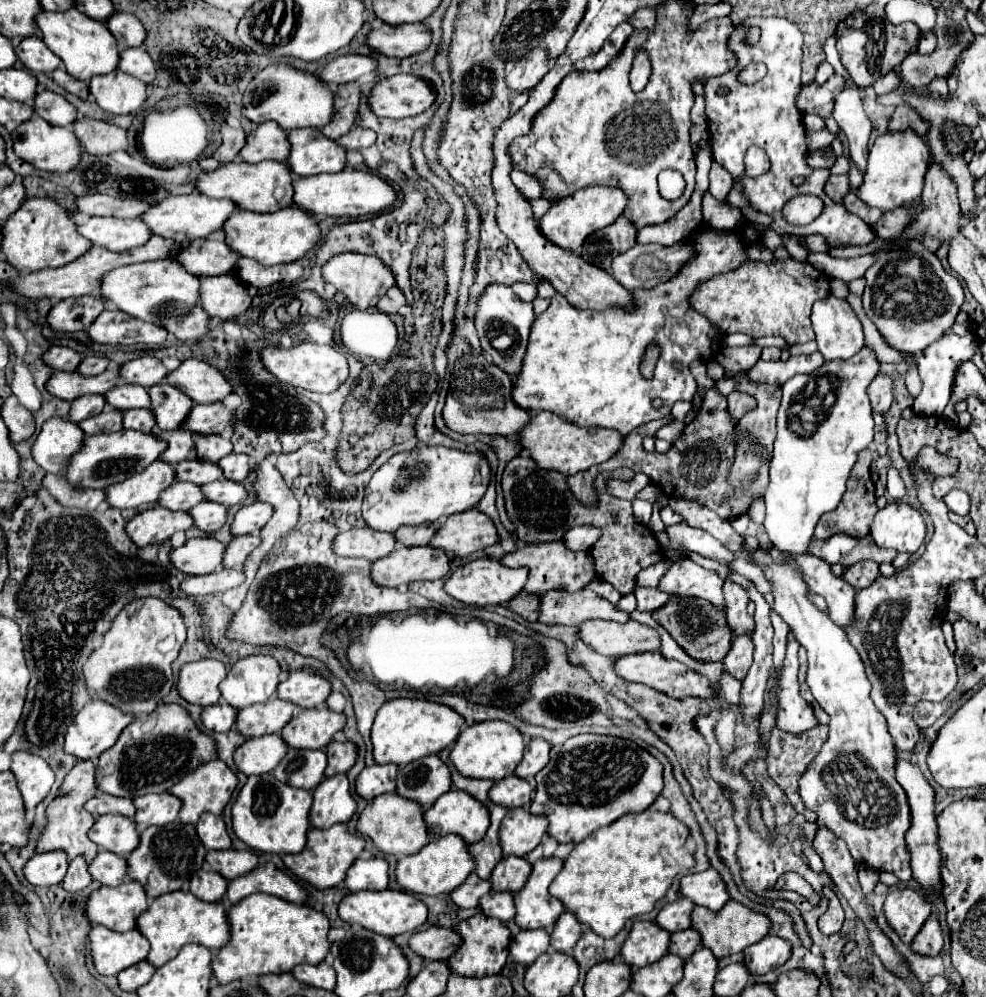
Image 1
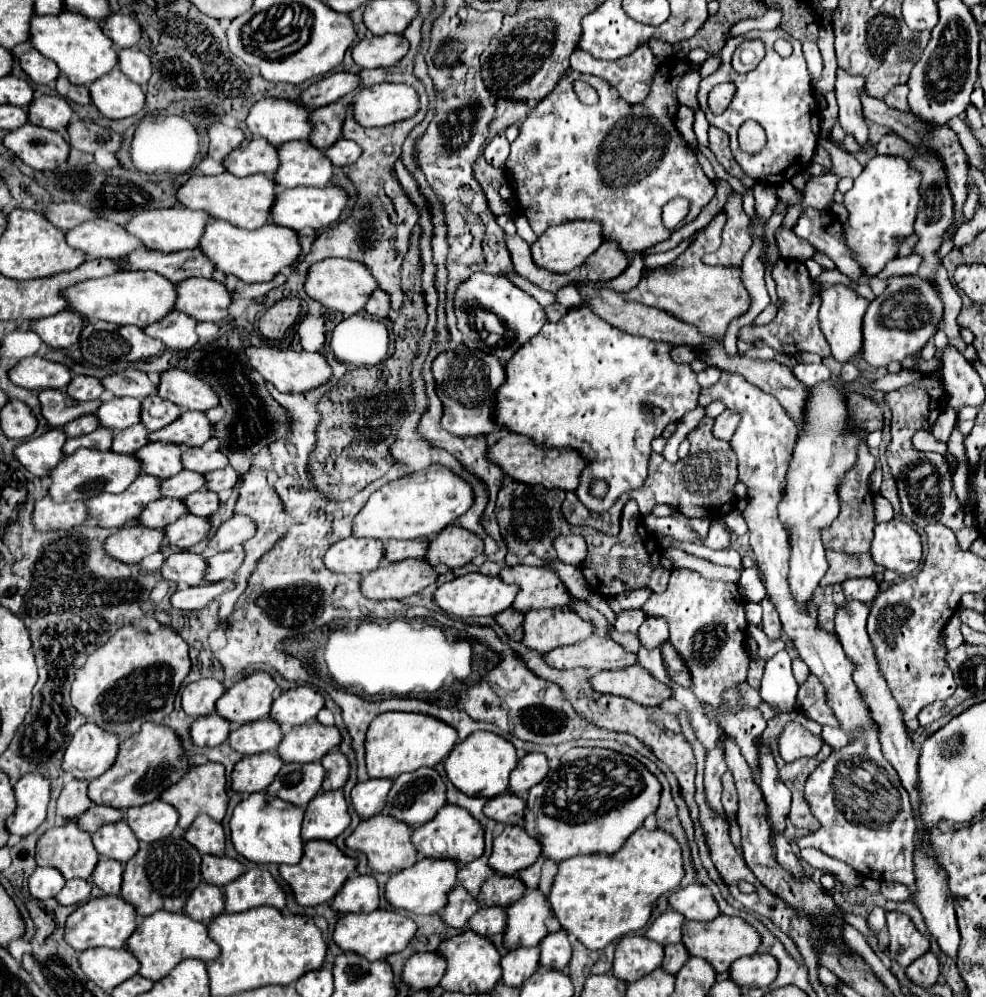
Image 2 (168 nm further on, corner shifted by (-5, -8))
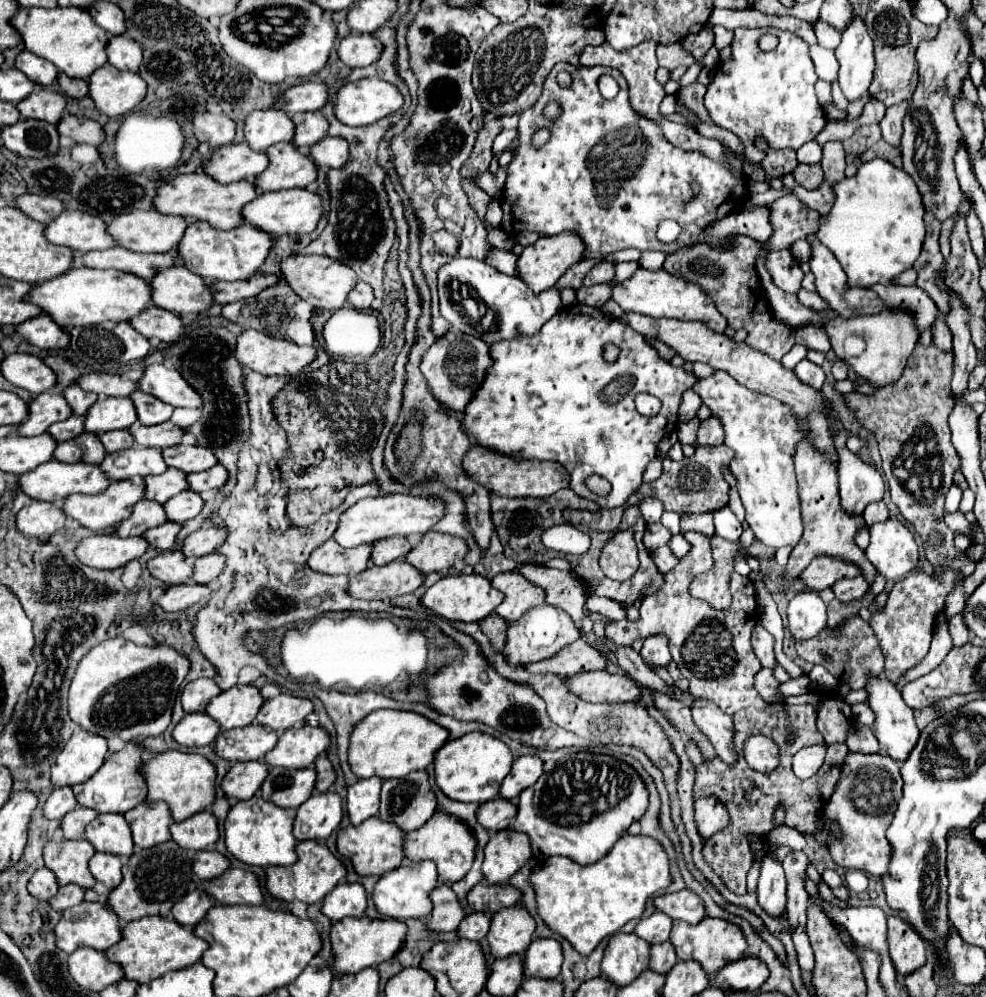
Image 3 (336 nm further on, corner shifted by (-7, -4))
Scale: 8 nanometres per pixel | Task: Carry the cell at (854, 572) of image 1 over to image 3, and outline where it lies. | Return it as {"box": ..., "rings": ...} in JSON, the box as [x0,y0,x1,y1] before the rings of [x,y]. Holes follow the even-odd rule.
{"box":[832,575,868,603],"rings":[[[860,575],[854,579],[842,579],[842,581],[834,583],[832,591],[834,591],[836,599],[840,599],[842,603],[850,603],[850,601],[864,597],[868,591],[868,585],[866,585],[866,579]]]}

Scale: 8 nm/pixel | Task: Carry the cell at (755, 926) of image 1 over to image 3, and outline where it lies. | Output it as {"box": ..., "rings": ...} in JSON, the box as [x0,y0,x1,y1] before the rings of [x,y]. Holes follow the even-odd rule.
{"box":[670,917,746,973],"rings":[[[704,917],[696,925],[688,925],[684,921],[674,921],[672,933],[670,933],[670,943],[674,945],[680,961],[690,961],[690,959],[698,961],[706,973],[716,973],[730,961],[738,961],[746,949],[742,931],[730,921],[714,919],[714,917]]]}

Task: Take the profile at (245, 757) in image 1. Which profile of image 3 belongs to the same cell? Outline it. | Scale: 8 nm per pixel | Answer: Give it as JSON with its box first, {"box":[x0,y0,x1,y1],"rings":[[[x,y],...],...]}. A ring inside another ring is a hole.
{"box":[220,761,268,799],"rings":[[[264,761],[234,763],[224,775],[220,787],[228,799],[250,799],[258,793],[262,781],[266,779],[268,765]]]}

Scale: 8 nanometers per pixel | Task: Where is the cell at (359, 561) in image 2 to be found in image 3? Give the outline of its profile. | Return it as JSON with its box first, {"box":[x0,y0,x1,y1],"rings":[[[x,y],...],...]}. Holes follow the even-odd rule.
{"box":[308,539,372,575],"rings":[[[328,539],[316,547],[308,557],[308,567],[324,575],[358,575],[370,567],[372,545],[342,549],[336,541]]]}

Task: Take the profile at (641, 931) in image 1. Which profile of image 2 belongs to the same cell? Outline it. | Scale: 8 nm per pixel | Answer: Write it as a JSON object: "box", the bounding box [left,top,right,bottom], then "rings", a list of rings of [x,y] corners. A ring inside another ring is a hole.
{"box":[612,935,664,981],"rings":[[[626,935],[616,945],[612,973],[626,981],[638,981],[662,965],[664,947],[644,935]]]}

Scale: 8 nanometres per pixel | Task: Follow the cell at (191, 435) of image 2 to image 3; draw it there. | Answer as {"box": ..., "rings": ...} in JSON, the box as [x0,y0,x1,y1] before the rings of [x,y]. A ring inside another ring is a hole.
{"box":[128,421,184,449],"rings":[[[138,421],[128,429],[130,435],[134,437],[134,445],[138,447],[154,447],[154,449],[164,449],[170,445],[176,445],[184,431],[170,421],[154,425],[154,427],[144,427],[138,425]]]}

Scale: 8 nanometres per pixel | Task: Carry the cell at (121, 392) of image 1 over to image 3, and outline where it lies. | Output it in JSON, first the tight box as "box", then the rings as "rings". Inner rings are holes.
{"box":[84,397,136,433],"rings":[[[106,397],[98,399],[86,413],[84,431],[106,433],[114,429],[128,429],[136,421],[134,405],[130,397]]]}

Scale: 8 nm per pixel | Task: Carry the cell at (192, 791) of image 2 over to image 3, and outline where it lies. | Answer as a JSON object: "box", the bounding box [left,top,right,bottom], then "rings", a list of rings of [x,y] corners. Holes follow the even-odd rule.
{"box":[140,751,216,823],"rings":[[[164,751],[144,761],[140,773],[146,779],[148,795],[146,803],[152,801],[164,801],[170,807],[172,819],[176,823],[188,819],[190,815],[208,809],[214,803],[214,781],[216,781],[216,769],[212,763],[198,755],[198,753],[180,753],[180,751]]]}

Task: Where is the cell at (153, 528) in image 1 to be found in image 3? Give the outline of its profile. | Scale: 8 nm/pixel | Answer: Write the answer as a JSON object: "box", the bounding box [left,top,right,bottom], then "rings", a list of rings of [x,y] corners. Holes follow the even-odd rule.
{"box":[74,535,148,569],"rings":[[[94,535],[82,539],[80,545],[74,549],[76,559],[82,565],[94,569],[118,569],[124,567],[128,561],[138,559],[148,549],[142,537],[120,539],[112,535]]]}

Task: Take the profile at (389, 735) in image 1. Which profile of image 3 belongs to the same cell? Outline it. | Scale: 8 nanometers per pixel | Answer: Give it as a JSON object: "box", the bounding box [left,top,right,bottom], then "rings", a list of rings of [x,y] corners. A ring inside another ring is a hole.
{"box":[348,711,448,781],"rings":[[[374,711],[358,721],[350,733],[348,765],[358,779],[380,777],[382,781],[406,777],[410,771],[422,771],[434,761],[434,753],[448,741],[446,729],[418,717],[410,711]]]}

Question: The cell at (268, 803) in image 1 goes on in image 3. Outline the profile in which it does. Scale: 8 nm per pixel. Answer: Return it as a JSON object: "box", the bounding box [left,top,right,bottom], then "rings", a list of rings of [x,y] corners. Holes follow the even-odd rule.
{"box":[224,795,298,867],"rings":[[[254,795],[252,799],[238,801],[230,807],[228,817],[224,821],[224,843],[232,857],[252,867],[272,867],[272,865],[294,865],[298,857],[294,857],[294,823],[296,809],[282,809],[278,805],[270,805],[270,801],[262,801],[262,797]]]}

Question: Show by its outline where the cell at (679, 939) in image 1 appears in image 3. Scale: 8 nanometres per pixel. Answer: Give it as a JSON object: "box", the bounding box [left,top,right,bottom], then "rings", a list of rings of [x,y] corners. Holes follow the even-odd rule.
{"box":[648,941,676,975],"rings":[[[668,941],[650,947],[648,969],[666,975],[674,967],[674,963],[676,963],[676,953],[674,953],[674,947]]]}

